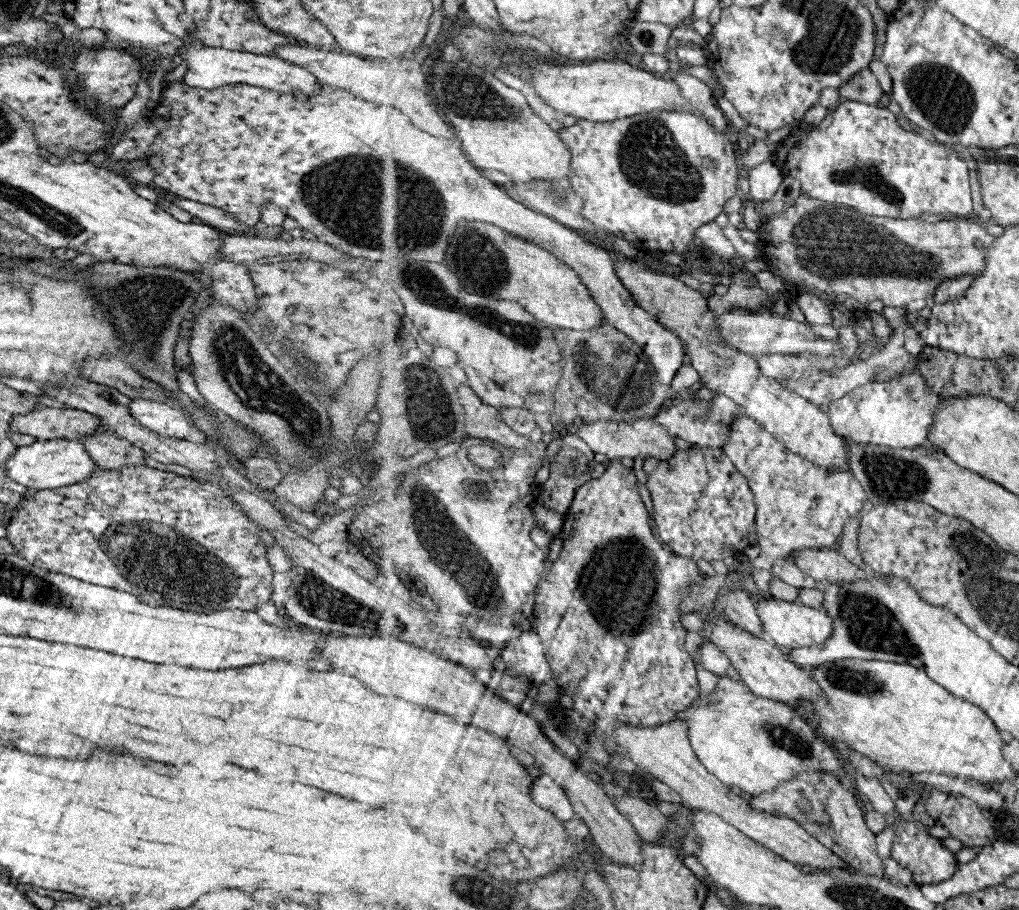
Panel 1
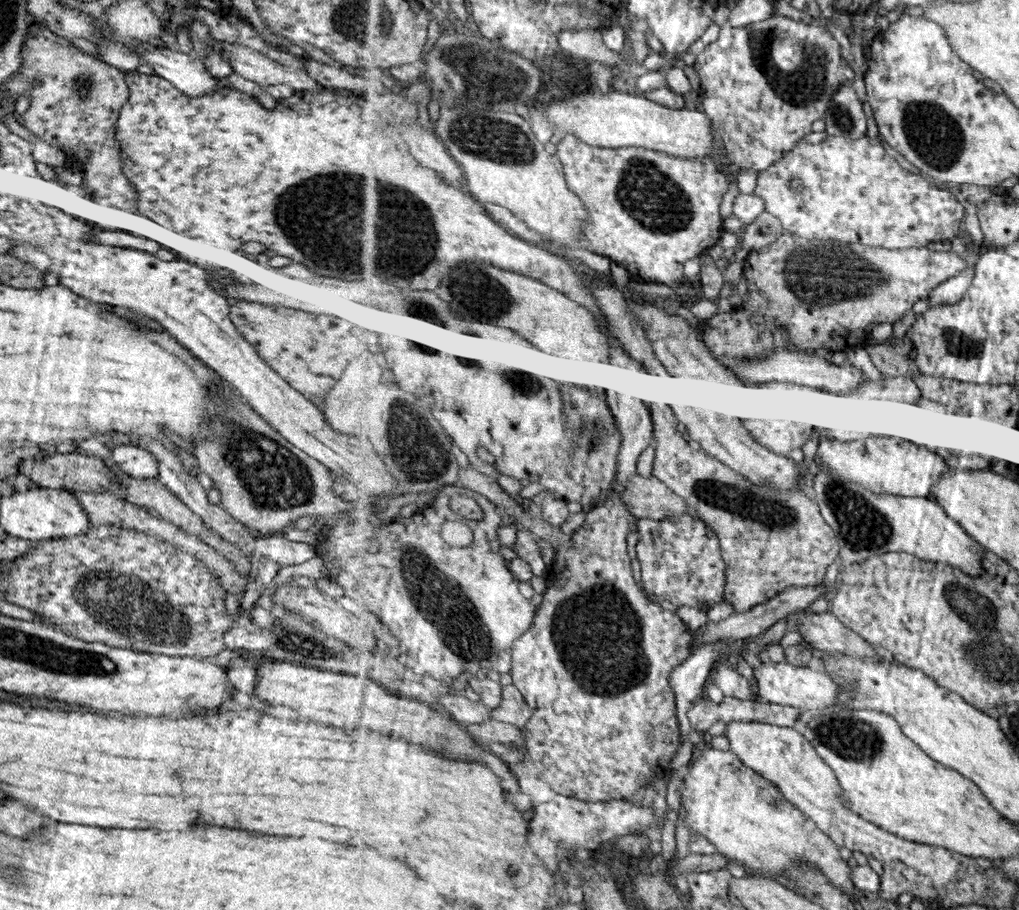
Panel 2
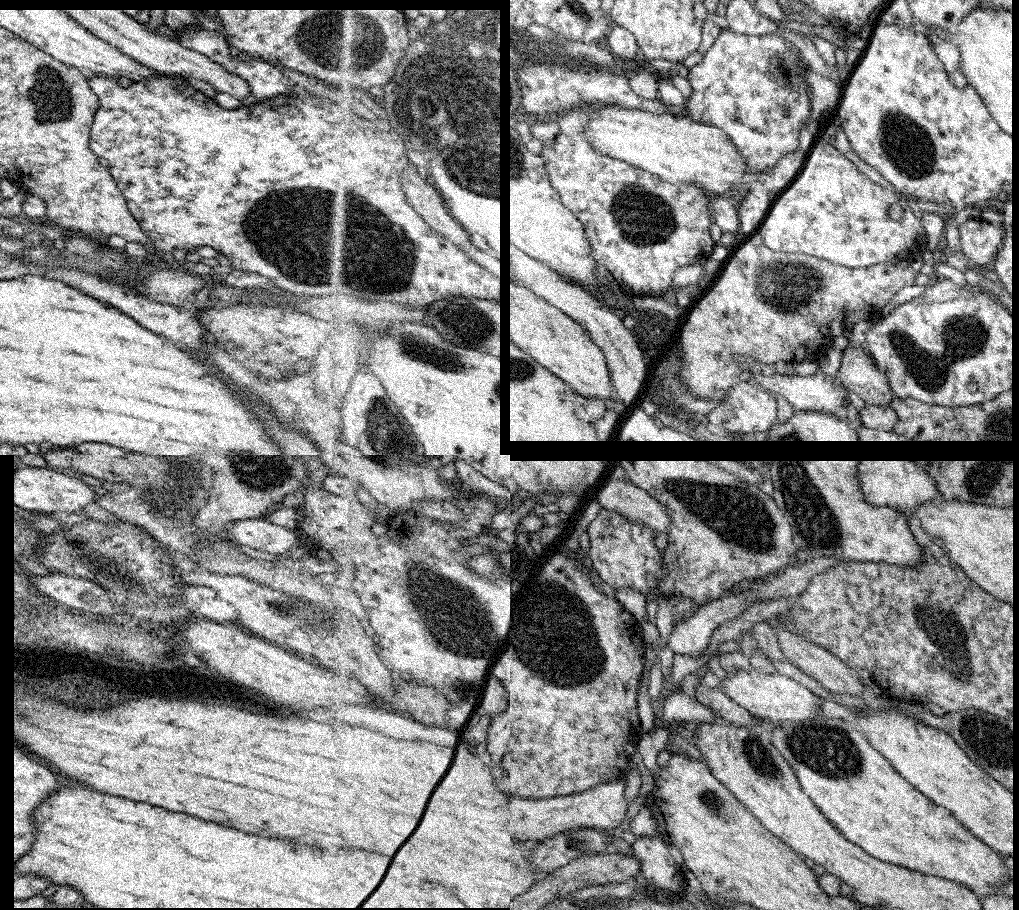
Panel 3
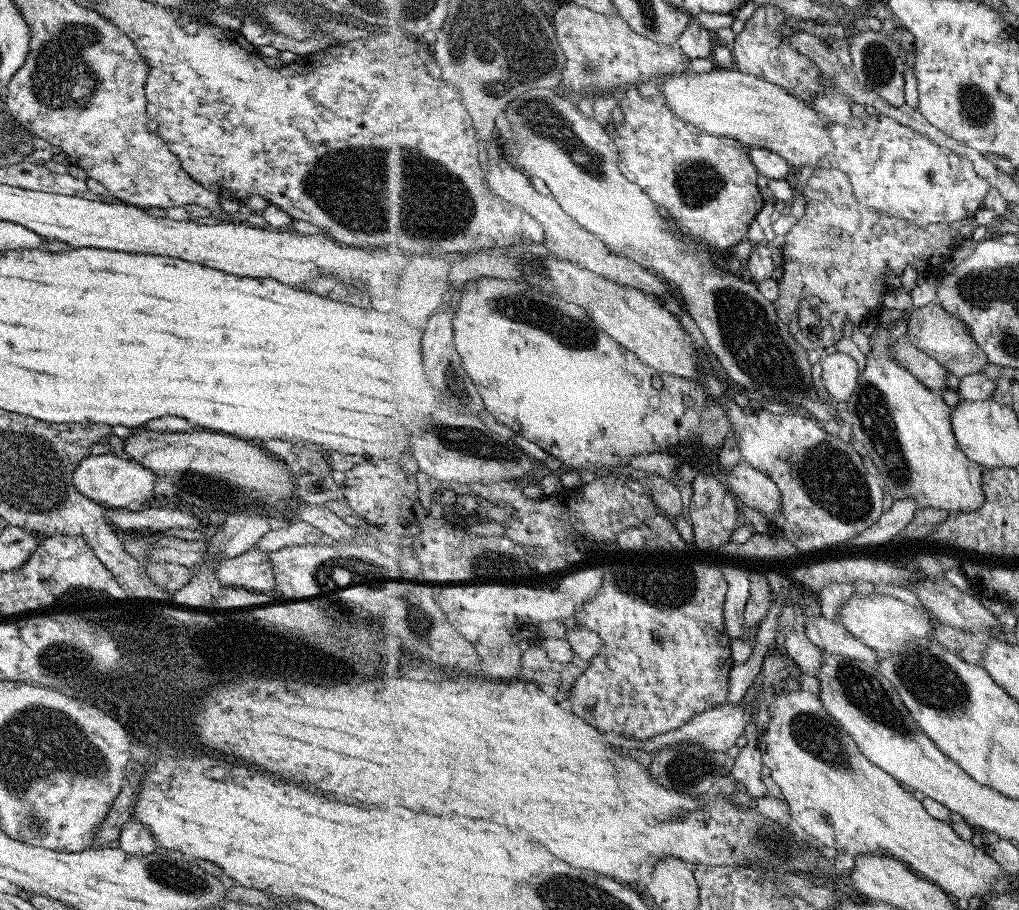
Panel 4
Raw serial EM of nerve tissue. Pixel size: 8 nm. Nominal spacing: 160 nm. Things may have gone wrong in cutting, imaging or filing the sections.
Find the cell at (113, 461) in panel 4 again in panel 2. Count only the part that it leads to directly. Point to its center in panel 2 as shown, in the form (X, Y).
(39, 515)

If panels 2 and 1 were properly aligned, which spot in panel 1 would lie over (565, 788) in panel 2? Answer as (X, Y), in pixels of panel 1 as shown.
(595, 739)

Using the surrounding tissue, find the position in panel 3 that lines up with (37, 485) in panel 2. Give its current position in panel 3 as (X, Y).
(21, 456)

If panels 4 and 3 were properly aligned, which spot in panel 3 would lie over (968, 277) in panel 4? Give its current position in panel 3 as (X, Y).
(902, 319)

